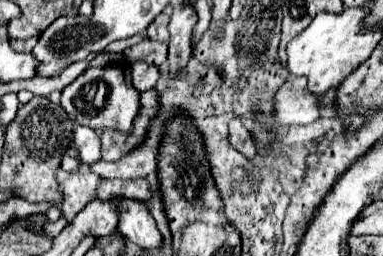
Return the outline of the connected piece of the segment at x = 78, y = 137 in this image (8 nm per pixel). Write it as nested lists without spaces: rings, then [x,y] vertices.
[[[77,125],[77,127],[75,127],[75,131],[73,131],[73,145],[75,145],[75,147],[77,147],[77,149],[79,149],[79,162],[77,161],[77,167],[67,167],[67,169],[63,169],[63,159],[65,159],[65,157],[70,157],[69,155],[64,154],[59,168],[61,168],[62,170],[64,170],[66,172],[71,173],[72,171],[75,171],[78,168],[79,163],[81,163],[81,165],[89,165],[89,167],[91,167],[91,165],[93,165],[93,163],[97,163],[97,161],[101,161],[101,155],[99,155],[99,143],[101,143],[101,141],[99,141],[99,135],[97,135],[97,133],[95,133],[95,131],[93,131],[93,129],[89,129],[89,127],[81,127],[81,125]]]

